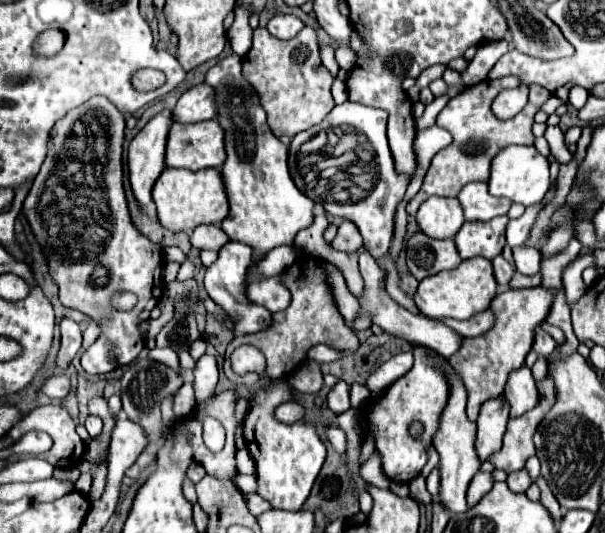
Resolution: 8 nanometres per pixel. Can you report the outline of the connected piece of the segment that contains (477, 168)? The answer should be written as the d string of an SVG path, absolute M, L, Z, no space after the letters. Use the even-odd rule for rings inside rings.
M507 76L507 78L501 78L501 80L485 80L485 82L479 82L479 84L471 86L471 88L465 88L465 92L453 96L447 102L447 106L437 116L437 126L445 128L453 136L453 142L433 156L429 172L423 178L421 190L407 204L407 214L415 216L419 206L429 196L455 198L465 184L469 184L469 182L487 182L489 180L489 164L499 154L499 150L503 150L505 146L511 146L511 144L531 146L533 144L533 140L535 140L535 136L531 132L533 116L549 100L549 96L551 96L549 90L545 90L543 86L531 84L527 106L517 116L513 116L509 120L499 120L491 112L491 102L495 100L495 96L505 88L517 88L517 86L519 86L519 80L515 76Z

